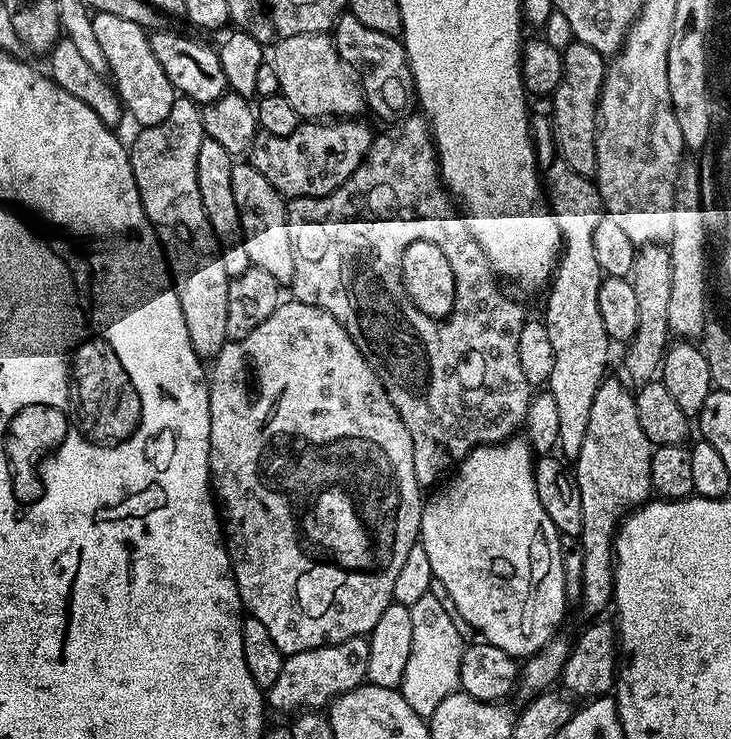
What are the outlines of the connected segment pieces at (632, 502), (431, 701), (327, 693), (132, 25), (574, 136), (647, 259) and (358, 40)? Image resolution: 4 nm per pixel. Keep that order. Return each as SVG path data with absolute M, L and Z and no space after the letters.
M605 378L598 394L590 402L590 422L586 438L574 457L574 475L582 498L582 530L578 537L584 557L580 560L580 588L584 591L584 608L600 612L612 604L614 578L614 541L629 512L648 503L653 495L650 462L654 446L638 422L638 406L633 389L623 379Z
M429 594L410 605L414 618L414 642L410 646L410 659L406 661L406 674L398 689L406 702L410 702L410 710L425 718L431 718L434 710L438 710L438 702L442 702L442 698L459 689L462 654L466 647L466 640L460 637L461 625L457 617L437 596Z
M362 636L346 638L337 644L324 644L320 648L302 650L293 656L285 656L282 674L278 674L278 682L274 682L272 688L267 689L266 704L269 709L276 712L299 713L301 710L324 710L336 699L337 696L354 690L368 679L366 662L370 662L370 646L367 639Z
M98 12L93 15L92 21L98 46L102 46L102 54L106 54L115 95L124 105L127 115L133 116L140 128L149 128L162 122L162 118L170 114L178 93L170 78L166 78L162 62L158 62L158 58L154 58L154 50L150 50L149 33L135 22L118 18L115 14Z
M575 42L569 44L569 48L563 49L562 78L550 97L550 103L552 103L552 112L550 111L552 134L556 142L556 151L566 162L566 166L570 166L570 170L574 170L578 174L592 178L596 175L596 129L598 127L600 90L604 87L606 57L598 50L594 50L594 46Z
M645 244L637 251L632 263L630 277L634 294L638 298L638 326L631 340L627 341L624 352L624 368L628 371L629 385L639 386L657 379L664 362L664 353L670 344L669 315L670 258L667 247L660 244Z
M351 14L337 18L336 27L332 29L330 35L340 57L356 73L356 79L360 81L360 88L364 91L364 103L369 113L372 111L378 119L384 120L383 122L395 122L404 119L413 111L417 103L416 83L412 77L404 45L396 36L387 36L378 30L370 30L370 26L362 26L362 22L358 22L358 18L354 18Z

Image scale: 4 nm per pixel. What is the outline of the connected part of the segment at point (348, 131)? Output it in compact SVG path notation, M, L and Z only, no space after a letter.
M340 118L335 122L301 122L294 134L285 136L257 131L246 153L247 163L252 164L254 170L259 170L270 181L270 186L274 186L274 190L278 190L285 198L325 196L338 190L338 186L342 186L342 182L346 182L350 174L358 170L358 166L364 161L364 155L370 150L374 128L362 121L360 118Z

